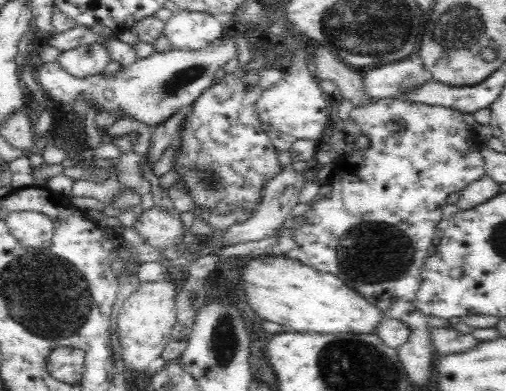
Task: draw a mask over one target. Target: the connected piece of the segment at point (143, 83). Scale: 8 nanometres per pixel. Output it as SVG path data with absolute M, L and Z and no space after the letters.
M232 35L216 39L214 43L196 51L173 48L165 52L153 52L146 58L137 56L133 64L127 65L115 74L96 74L78 78L70 75L60 66L58 60L48 63L36 62L34 75L42 91L55 102L71 106L76 99L93 101L96 111L102 110L118 118L130 117L154 130L174 113L193 105L196 98L207 88L220 67L237 57Z

